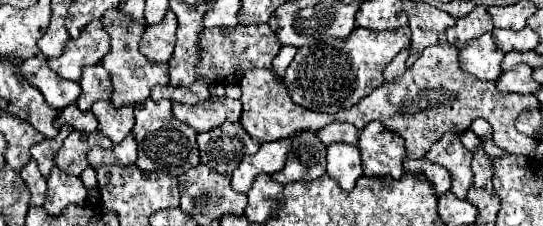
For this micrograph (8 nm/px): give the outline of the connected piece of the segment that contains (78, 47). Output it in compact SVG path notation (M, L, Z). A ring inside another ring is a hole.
M99 20L87 24L79 38L71 38L65 44L65 50L57 58L49 58L49 68L61 78L79 82L81 70L91 64L99 64L101 58L109 52L109 36L105 34Z

